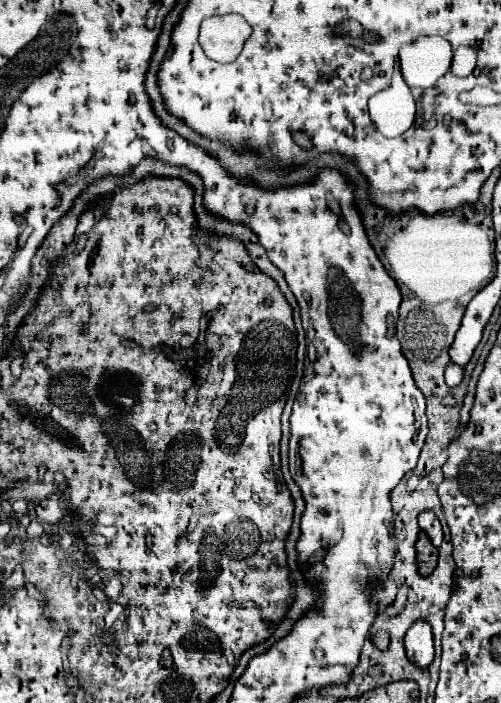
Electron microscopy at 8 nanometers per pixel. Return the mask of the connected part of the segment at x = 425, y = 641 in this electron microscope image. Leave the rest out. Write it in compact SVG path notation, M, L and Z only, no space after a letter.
M418 619L406 633L406 653L412 663L426 669L434 659L434 639L428 621Z

